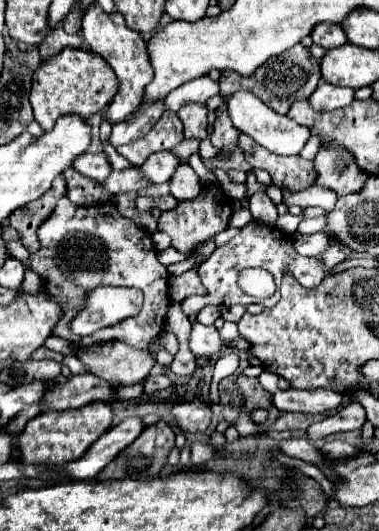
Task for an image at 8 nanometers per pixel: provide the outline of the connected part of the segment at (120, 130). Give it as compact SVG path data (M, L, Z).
M159 99L159 103L153 103L153 105L143 105L127 121L113 125L113 133L109 141L113 143L113 147L131 143L147 135L147 131L151 131L151 127L159 121L161 115L163 115L163 99Z

